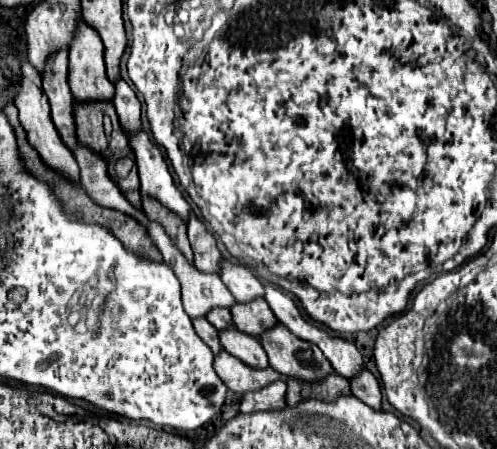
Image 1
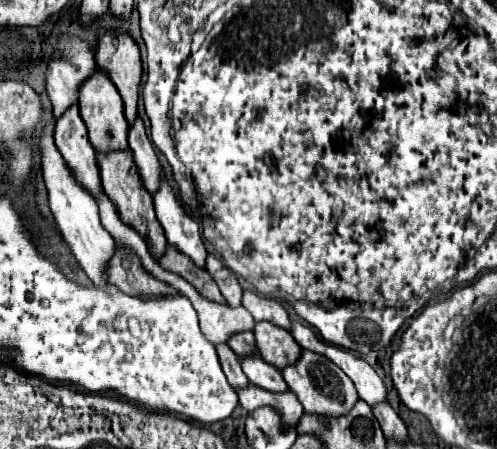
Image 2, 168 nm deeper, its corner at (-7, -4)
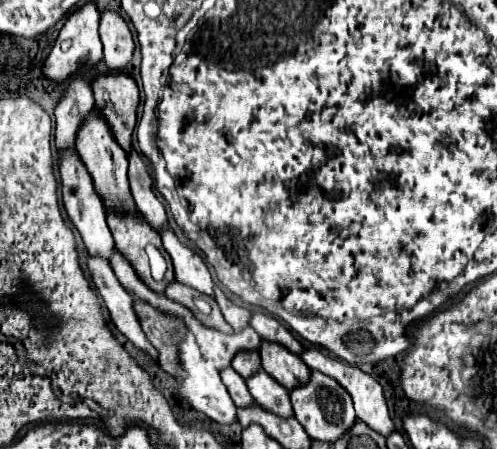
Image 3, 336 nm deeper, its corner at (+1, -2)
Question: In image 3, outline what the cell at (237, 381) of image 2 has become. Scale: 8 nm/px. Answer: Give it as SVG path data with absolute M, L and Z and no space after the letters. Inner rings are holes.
M228 368L228 370L222 370L220 376L222 376L222 382L224 382L224 386L228 388L228 392L230 392L230 396L232 396L232 400L234 400L236 406L244 408L244 406L252 406L252 404L254 404L254 398L250 396L244 378L240 378L240 376L238 376L236 372L232 372L230 368Z

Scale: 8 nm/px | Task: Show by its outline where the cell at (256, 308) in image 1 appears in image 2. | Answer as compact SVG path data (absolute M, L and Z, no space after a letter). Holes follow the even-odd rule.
M256 322L254 338L260 356L280 370L292 364L292 358L298 358L302 352L292 334L272 322Z

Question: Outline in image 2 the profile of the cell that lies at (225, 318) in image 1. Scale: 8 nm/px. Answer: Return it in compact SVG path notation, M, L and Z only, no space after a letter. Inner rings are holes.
M236 332L236 334L232 334L232 336L228 338L228 346L230 346L238 356L256 352L256 344L254 344L254 334L252 334L252 332Z

